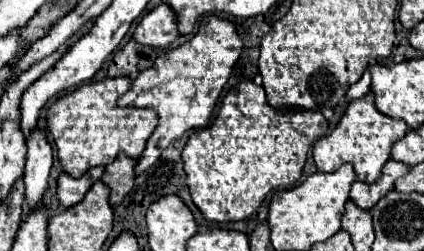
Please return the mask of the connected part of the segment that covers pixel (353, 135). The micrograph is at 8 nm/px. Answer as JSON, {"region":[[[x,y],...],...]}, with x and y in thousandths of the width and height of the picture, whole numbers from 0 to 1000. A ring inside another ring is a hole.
{"region":[[[868,371],[849,394],[825,402],[825,418],[816,426],[816,442],[811,442],[802,490],[792,498],[792,514],[778,538],[745,562],[741,602],[736,602],[745,665],[750,665],[750,681],[783,689],[802,657],[830,649],[835,681],[840,681],[840,705],[849,721],[863,721],[863,729],[873,721],[877,729],[877,721],[892,713],[892,689],[901,681],[906,649],[920,633],[925,570],[948,554],[958,538],[958,522],[962,522],[962,498],[948,474],[925,474],[925,466],[901,458],[887,434],[882,371]]]}

